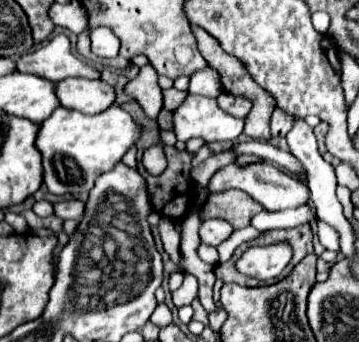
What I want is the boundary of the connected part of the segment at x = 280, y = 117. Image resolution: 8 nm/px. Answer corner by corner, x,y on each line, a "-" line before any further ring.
276,109
272,115
272,121
270,121
272,137
284,137
292,125
294,125
294,117
282,109

